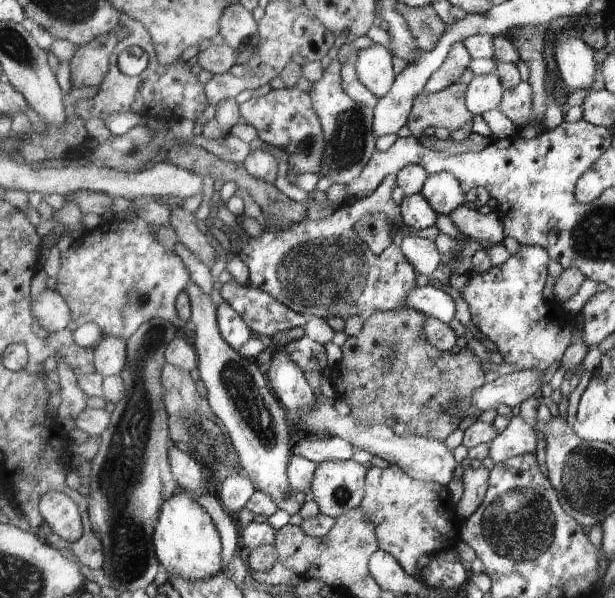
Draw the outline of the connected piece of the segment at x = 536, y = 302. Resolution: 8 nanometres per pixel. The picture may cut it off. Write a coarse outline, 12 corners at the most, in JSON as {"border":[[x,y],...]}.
{"border":[[520,245],[460,290],[503,362],[550,368],[575,318],[542,298],[547,249]]}

